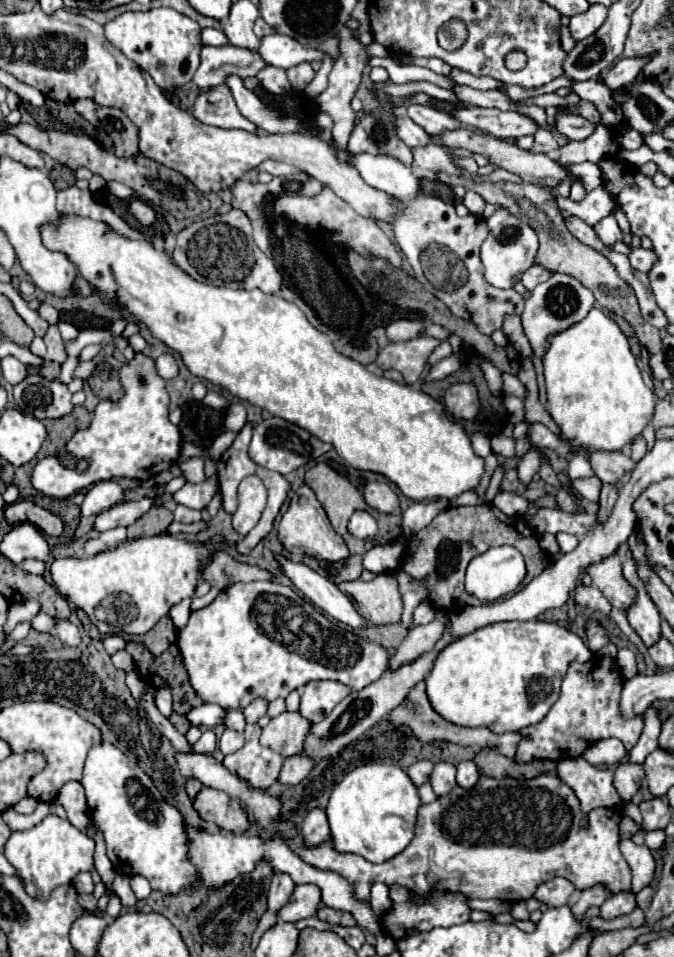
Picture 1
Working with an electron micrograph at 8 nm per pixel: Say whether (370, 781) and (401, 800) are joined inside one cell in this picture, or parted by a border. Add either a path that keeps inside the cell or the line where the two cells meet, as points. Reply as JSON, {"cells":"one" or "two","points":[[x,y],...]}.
{"cells":"one","points":[[389,802]]}

